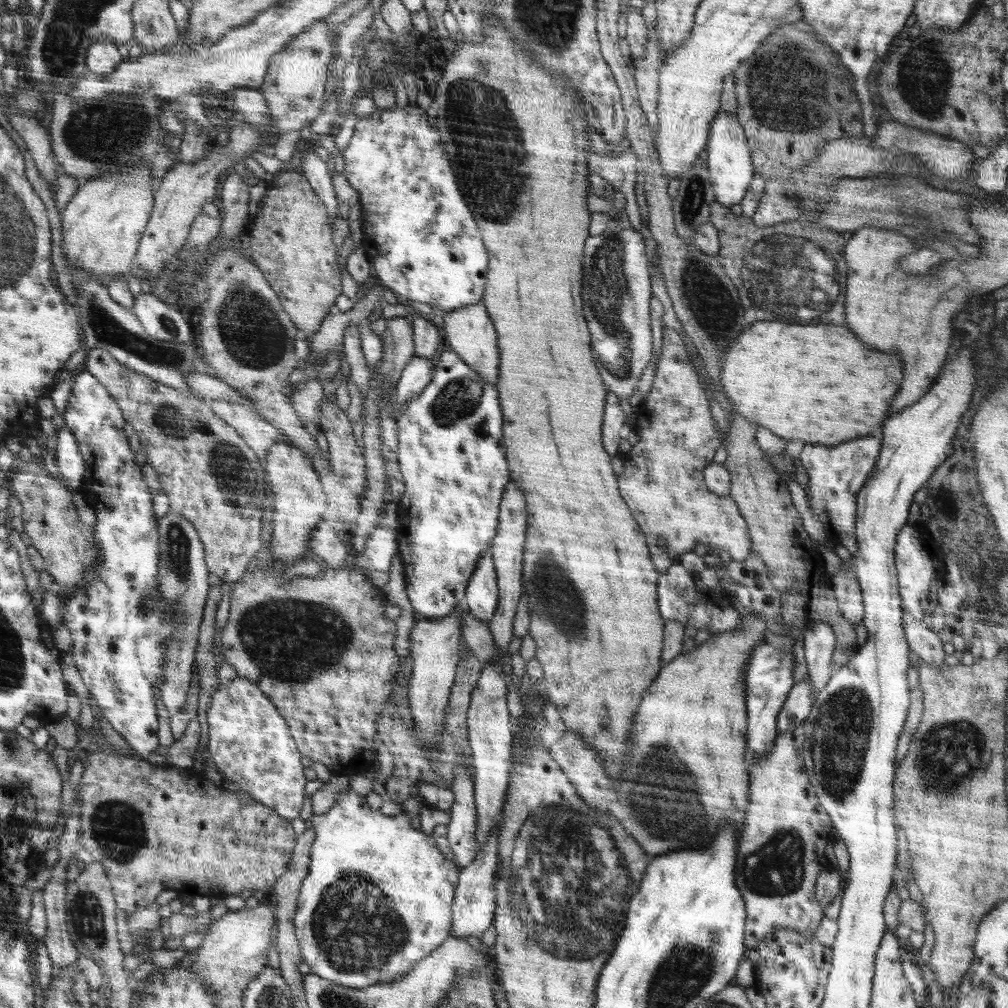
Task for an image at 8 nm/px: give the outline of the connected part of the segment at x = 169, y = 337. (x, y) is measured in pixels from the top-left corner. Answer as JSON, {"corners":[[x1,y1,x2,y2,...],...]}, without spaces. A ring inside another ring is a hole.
{"corners":[[143,293,134,297,133,312,139,317,145,331,157,340,170,343,186,343,190,338,190,328,184,322,180,310,170,308,160,297]]}

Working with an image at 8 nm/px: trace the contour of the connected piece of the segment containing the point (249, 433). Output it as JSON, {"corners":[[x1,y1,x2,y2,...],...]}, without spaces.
{"corners":[[218,399,211,400,209,405,218,417,221,417,230,427,237,429,237,432,246,439,249,447,263,459,276,441,291,444,289,438,279,428,240,404]]}

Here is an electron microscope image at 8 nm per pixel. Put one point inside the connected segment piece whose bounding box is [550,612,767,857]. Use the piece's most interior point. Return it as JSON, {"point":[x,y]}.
{"point":[695,718]}

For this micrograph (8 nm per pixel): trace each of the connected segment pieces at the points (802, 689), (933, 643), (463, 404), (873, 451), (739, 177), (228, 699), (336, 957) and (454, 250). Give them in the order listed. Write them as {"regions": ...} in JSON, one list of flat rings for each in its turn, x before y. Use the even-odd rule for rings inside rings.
{"regions":[[[808,677,796,682,789,692,785,706,777,716,777,732,783,733,802,727,813,707,813,688]],[[903,610,902,624,909,649,915,652,926,664,943,666,944,656,949,649,936,632,932,632,927,622,914,619]],[[448,345,444,346,442,356,438,360,437,374,434,376,433,381,416,400,411,400,410,404,406,405,404,410,397,416,397,457,405,485,404,495,398,500,400,515,396,528,397,554,400,556,404,568,406,592,412,608,415,610,417,617,427,619,432,616,444,617,464,601,469,580,476,572,478,562,484,558,485,552,492,548,492,538,497,536,496,528,500,526,501,500,504,498,505,489,508,487,512,475,511,472,508,472,509,466,506,466,508,454,502,452,502,442,505,442,505,438,502,438,502,424,505,424,505,420,502,420,504,410,500,410,500,394,497,392,497,388,494,388,494,385,486,381,476,370,470,368,469,364,461,360,461,357,456,352,448,348]],[[866,436,858,440,844,442,840,446,818,446,818,444,806,444,800,460,809,477,808,488,809,503,811,509,821,520,827,532,831,532,836,542,854,555,857,551,857,536,855,526,857,521,857,494,870,472,875,467,881,451,882,438]],[[722,111,714,120,710,131,708,151,709,177,715,201,727,207,738,204,748,190,748,184,754,176,754,168,750,162,750,152,748,152,748,138,745,137,744,126,736,116,731,117,726,111]],[[237,676,230,683,220,684,207,710,209,733,206,751,210,753,212,762,216,764,224,780,236,782,238,790,248,792,254,800,269,805,286,820,294,820,299,817,298,810,302,810,304,786,307,782,304,774,305,768,300,762,300,754,290,736,288,724,284,722,284,718,276,712,272,704,273,701,266,698,256,681,248,680,246,677]],[[346,789,338,795,328,812,311,816,310,821,312,822,312,830,316,832,316,839,310,847,310,865,308,865,308,873,300,885,297,909,293,918,301,956,303,962,312,969,311,973,357,989,372,987,378,983,394,983,413,971,418,963,432,955,434,950,450,938,452,924,454,924,452,907,457,896,458,870,454,866,454,861,444,858,440,846,436,846,437,842,433,835,428,838,428,834,424,834,419,828,410,824,412,819,419,816,421,806,422,804,418,800,408,799,401,805,403,811,400,814,386,816,378,808,374,808,374,804,370,804,366,795]],[[408,104,404,107,394,105,385,111,377,108,367,116,360,116,343,158,346,162,343,175,359,195,366,256,378,282,388,286,398,297,425,302,442,312,483,302,488,282,489,252,458,190,432,112]]]}

